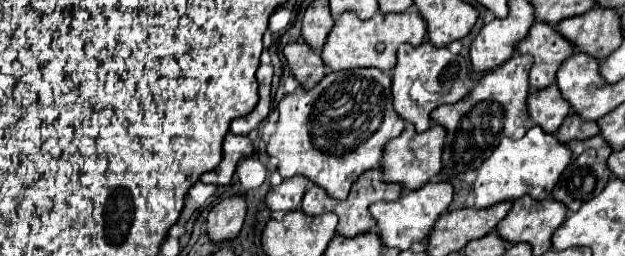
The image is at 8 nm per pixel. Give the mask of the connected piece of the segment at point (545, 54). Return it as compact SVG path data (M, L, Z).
M533 23L525 39L515 45L515 51L521 55L529 53L533 57L533 65L529 69L529 87L533 89L549 87L561 61L575 53L555 27L545 23Z

